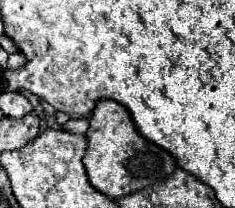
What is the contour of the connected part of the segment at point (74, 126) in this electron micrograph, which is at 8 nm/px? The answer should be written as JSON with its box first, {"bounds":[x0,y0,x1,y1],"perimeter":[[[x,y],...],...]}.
{"bounds":[63,117,89,135],"perimeter":[[[79,117],[79,119],[69,119],[65,125],[63,125],[63,131],[69,131],[69,133],[77,133],[77,135],[83,135],[89,127],[89,121]]]}

